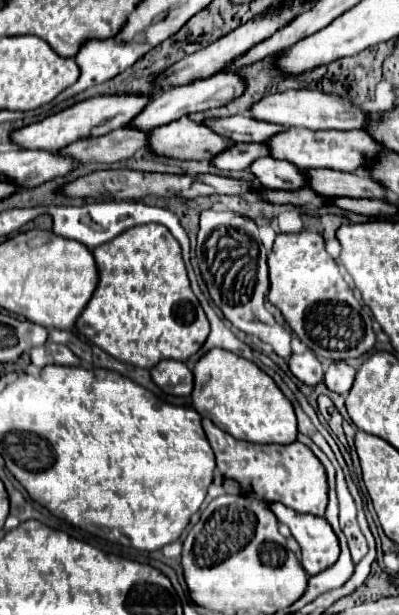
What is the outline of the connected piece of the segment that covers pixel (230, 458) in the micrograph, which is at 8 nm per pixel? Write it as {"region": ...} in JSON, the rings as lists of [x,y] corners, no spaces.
{"region":[[[203,419],[203,431],[217,457],[217,469],[223,477],[235,479],[243,493],[253,493],[255,499],[265,503],[283,503],[297,513],[325,515],[327,509],[327,475],[315,453],[299,441],[289,445],[255,445],[249,441],[239,441],[225,431],[221,431],[213,421]]]}

